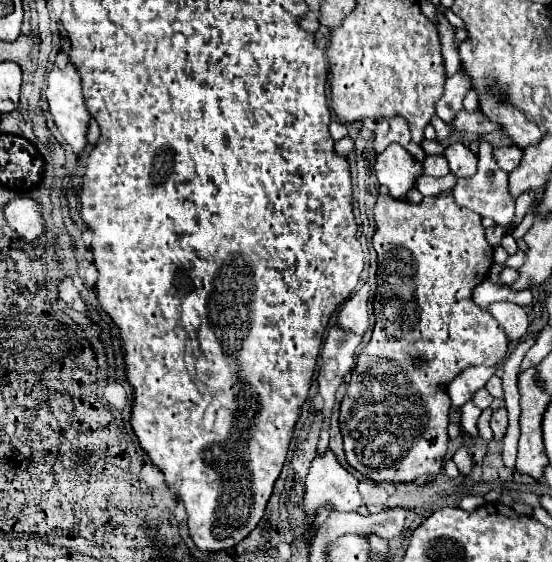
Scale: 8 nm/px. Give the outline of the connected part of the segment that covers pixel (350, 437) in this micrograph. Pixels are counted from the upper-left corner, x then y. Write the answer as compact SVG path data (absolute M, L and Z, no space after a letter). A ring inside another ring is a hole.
M452 190L440 192L436 196L424 198L420 204L406 204L400 200L394 200L390 196L378 196L376 208L374 208L374 220L376 220L376 234L372 236L372 246L378 254L378 274L376 274L376 294L374 294L374 318L376 326L372 332L372 340L366 344L366 348L358 354L354 372L350 376L350 384L346 390L346 396L340 406L340 432L344 438L344 452L346 460L352 468L356 468L362 476L376 480L376 482L412 482L420 476L430 476L438 474L444 460L444 454L448 450L448 412L450 412L450 402L448 402L448 384L468 366L494 366L496 362L506 358L508 352L508 338L504 334L504 328L472 300L472 292L478 284L482 284L488 278L490 268L494 266L494 248L486 242L484 236L484 226L480 224L480 216L472 210L466 210L456 204Z

